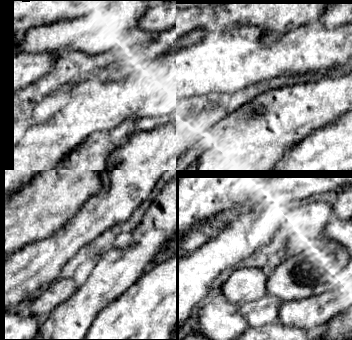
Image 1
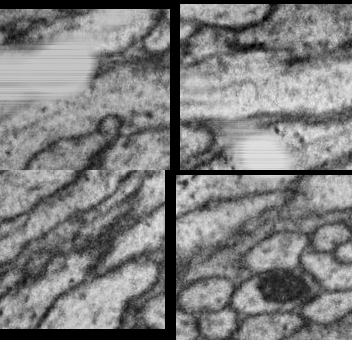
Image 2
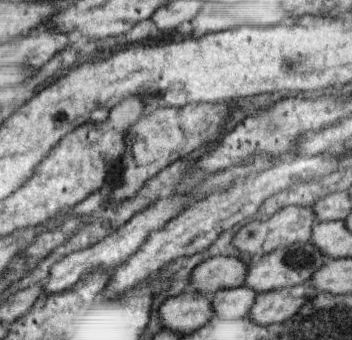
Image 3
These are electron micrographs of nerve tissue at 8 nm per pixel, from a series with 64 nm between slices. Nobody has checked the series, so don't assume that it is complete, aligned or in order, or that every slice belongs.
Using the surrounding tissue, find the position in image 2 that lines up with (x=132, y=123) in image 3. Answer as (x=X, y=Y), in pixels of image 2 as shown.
(x=119, y=140)

